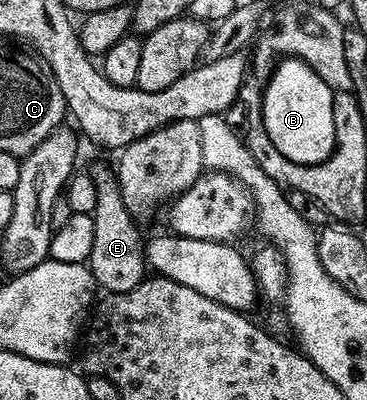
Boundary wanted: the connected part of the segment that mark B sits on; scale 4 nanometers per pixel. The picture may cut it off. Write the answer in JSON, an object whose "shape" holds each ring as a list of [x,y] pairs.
{"shape":[[[283,57],[273,68],[262,94],[263,126],[268,139],[296,164],[311,166],[328,160],[336,140],[333,98],[336,91],[299,58]]]}

